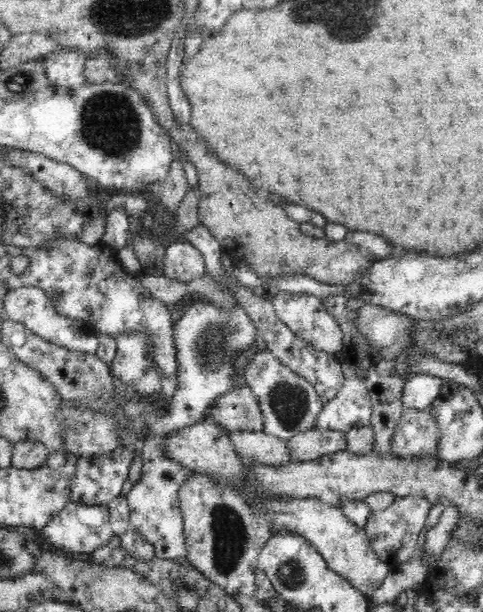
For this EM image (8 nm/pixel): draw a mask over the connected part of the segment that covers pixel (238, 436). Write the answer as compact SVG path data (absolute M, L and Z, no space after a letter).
M232 428L226 430L235 451L242 460L256 459L264 463L279 463L280 460L291 459L286 449L286 442L274 435L249 428Z

